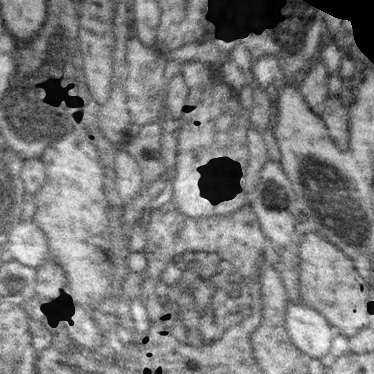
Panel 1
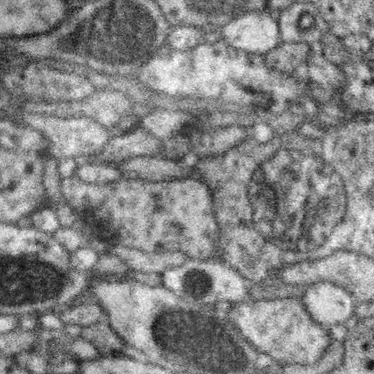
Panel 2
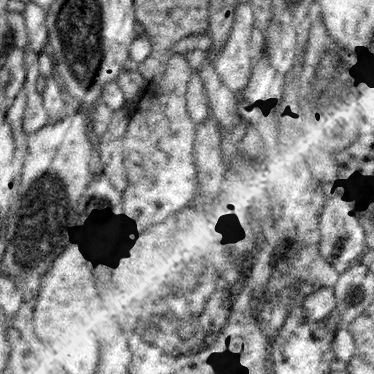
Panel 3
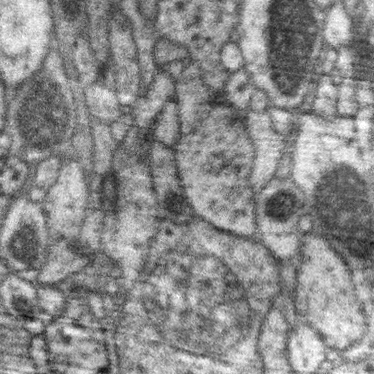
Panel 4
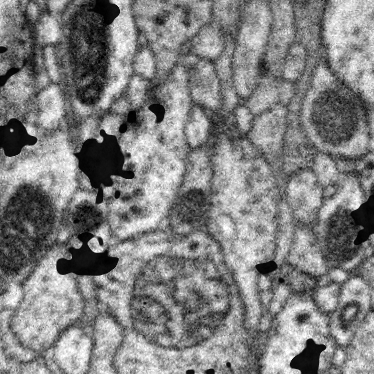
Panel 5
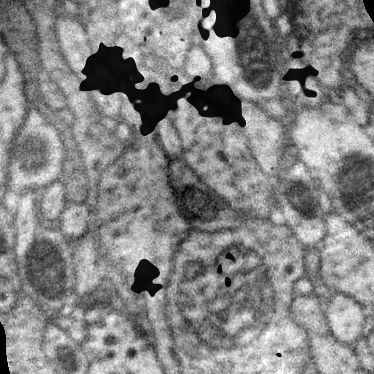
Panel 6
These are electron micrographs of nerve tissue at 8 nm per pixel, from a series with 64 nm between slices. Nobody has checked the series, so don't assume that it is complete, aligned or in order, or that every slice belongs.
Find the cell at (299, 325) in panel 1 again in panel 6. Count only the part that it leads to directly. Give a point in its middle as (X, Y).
(346, 317)

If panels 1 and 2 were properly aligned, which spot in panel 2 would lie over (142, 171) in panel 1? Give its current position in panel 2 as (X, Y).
(162, 140)

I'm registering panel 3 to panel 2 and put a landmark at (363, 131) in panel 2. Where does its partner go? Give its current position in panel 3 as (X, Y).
(257, 361)

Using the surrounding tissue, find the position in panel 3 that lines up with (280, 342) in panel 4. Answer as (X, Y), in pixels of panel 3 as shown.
(103, 346)

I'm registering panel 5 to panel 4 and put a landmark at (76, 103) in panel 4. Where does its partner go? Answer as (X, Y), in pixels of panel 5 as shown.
(298, 100)

